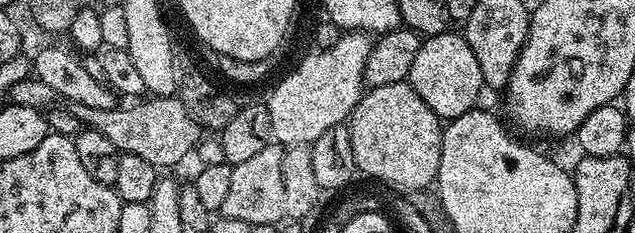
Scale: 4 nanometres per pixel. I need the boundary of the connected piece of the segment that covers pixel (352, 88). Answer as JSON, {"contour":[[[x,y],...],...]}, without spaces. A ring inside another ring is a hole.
{"contour":[[[341,33],[338,44],[334,44],[334,48],[309,52],[301,59],[300,70],[296,71],[288,82],[277,81],[273,85],[272,95],[266,99],[273,139],[285,148],[307,146],[314,140],[318,140],[318,136],[322,136],[322,132],[326,132],[326,128],[345,125],[351,119],[352,110],[359,104],[361,94],[365,93],[364,69],[366,60],[372,51],[372,44],[373,39],[367,33]]]}

